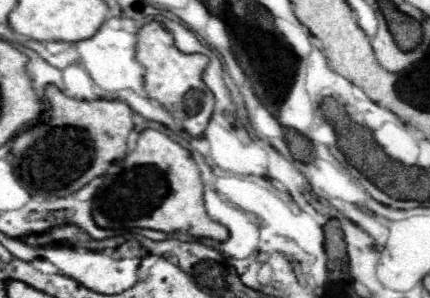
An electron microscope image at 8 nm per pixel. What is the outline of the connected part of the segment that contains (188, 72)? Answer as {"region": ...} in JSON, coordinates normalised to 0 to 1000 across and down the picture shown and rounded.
{"region":[[[349,74],[321,101],[316,195],[340,228],[340,315],[367,336],[409,396],[419,396],[428,436],[442,456],[470,456],[498,362],[498,315],[470,268],[470,242],[484,221],[484,195],[474,181],[423,181],[405,154],[400,114],[391,114],[391,101],[372,74]]]}

